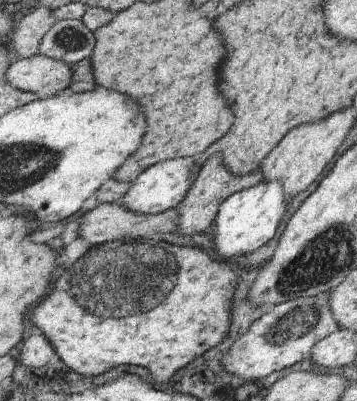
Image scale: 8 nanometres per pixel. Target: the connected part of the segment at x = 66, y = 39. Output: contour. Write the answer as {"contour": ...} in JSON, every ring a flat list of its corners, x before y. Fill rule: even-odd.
{"contour":[[60,20,44,34,38,54,52,60,62,60,69,66,92,55,96,38,81,20]]}

